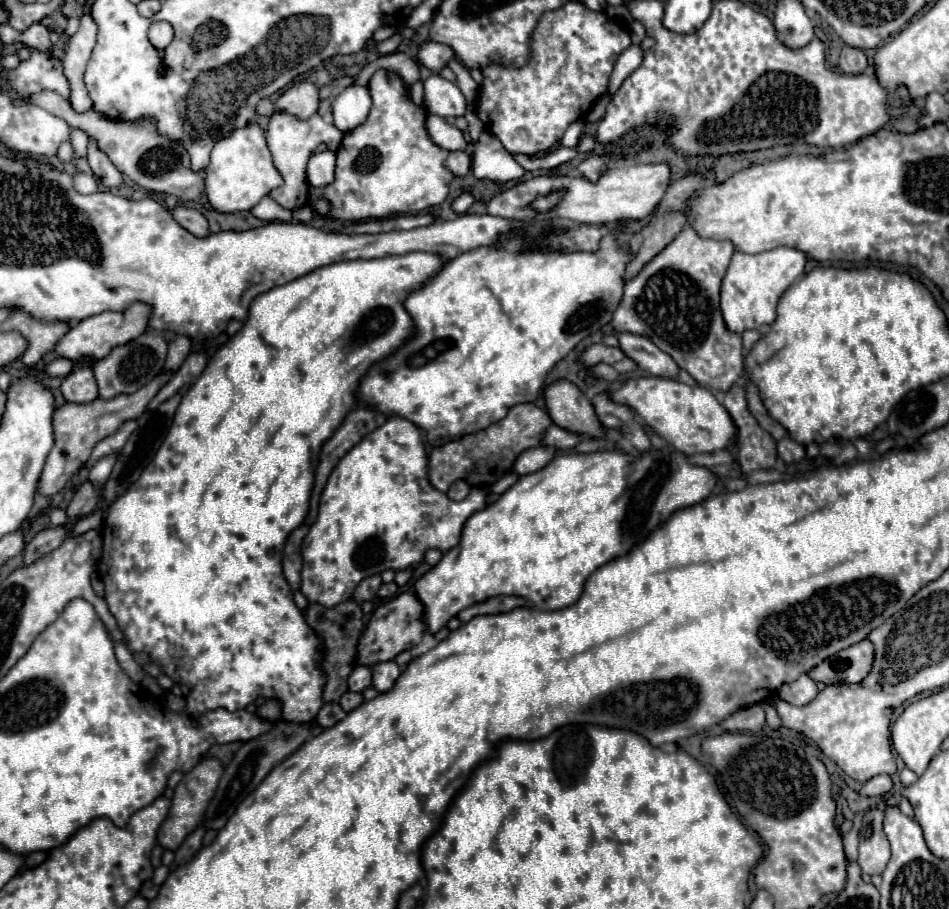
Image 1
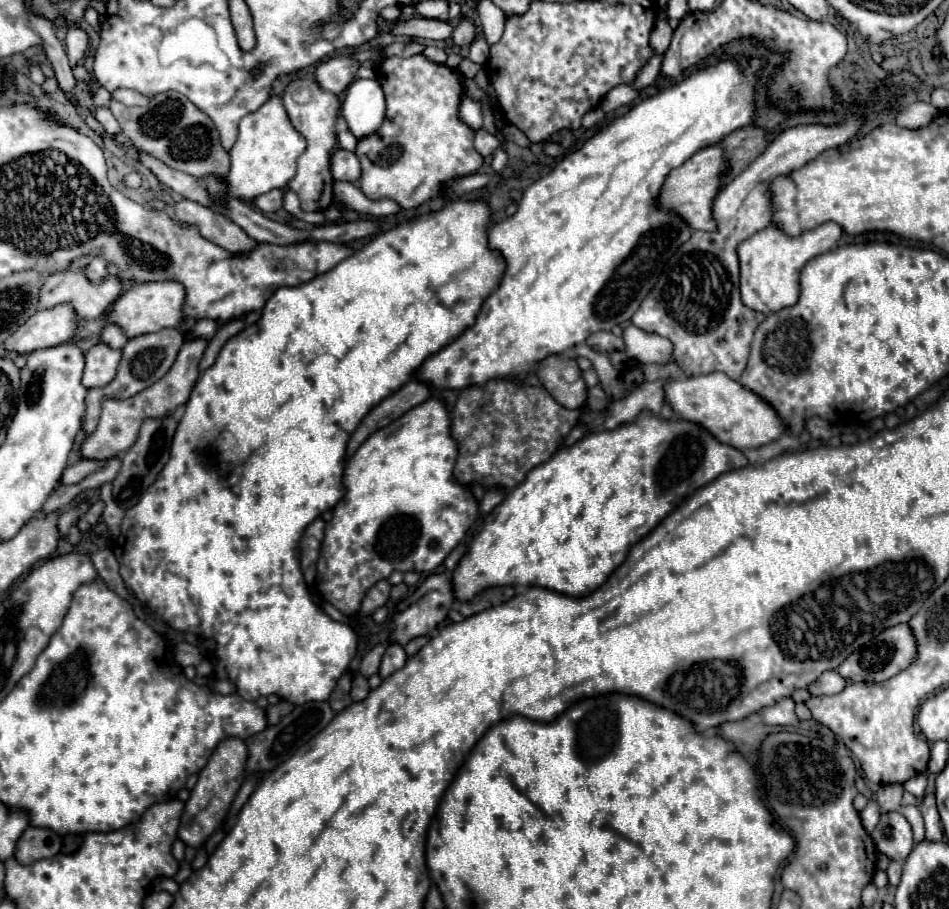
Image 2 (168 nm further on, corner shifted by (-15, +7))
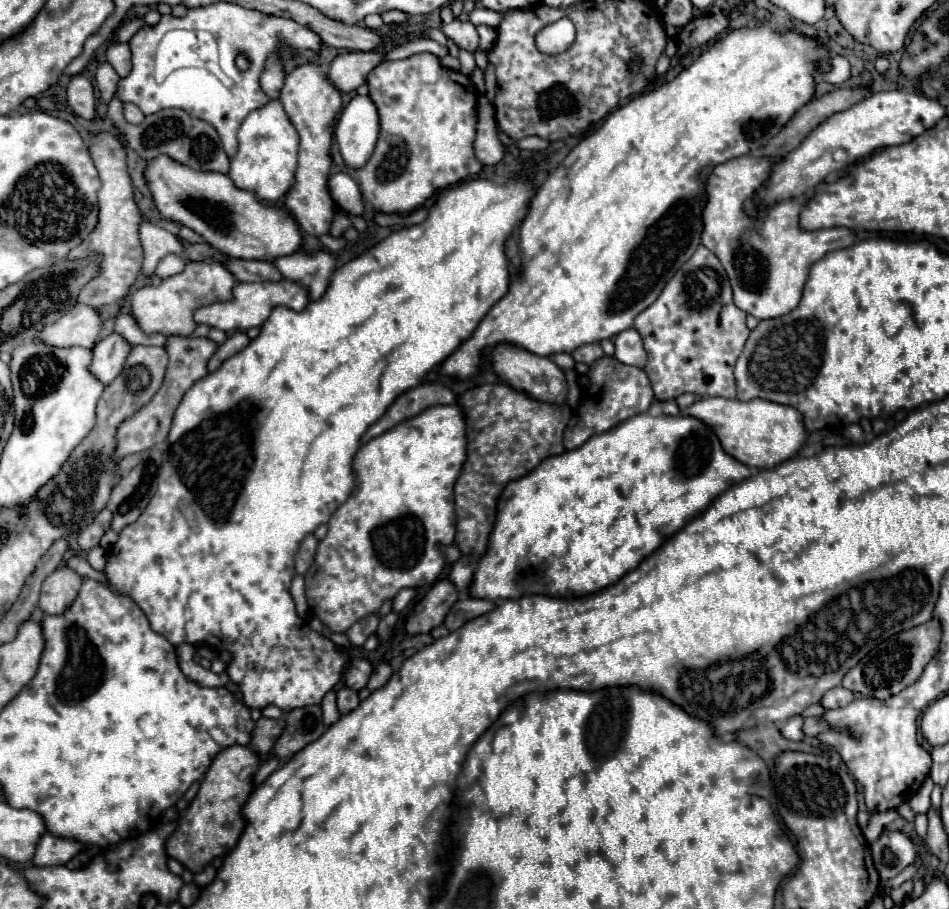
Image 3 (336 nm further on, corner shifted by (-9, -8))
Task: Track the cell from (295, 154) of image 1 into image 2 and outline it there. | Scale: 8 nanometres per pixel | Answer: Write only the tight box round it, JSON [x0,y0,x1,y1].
[254,77,339,212]

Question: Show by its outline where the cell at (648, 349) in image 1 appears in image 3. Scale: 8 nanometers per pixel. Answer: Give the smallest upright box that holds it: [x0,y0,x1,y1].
[615,328,647,368]

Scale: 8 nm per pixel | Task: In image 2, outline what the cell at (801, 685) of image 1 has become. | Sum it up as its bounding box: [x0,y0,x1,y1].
[809,671,847,695]

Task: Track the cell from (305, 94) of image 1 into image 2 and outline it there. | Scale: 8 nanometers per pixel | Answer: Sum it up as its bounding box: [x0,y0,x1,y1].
[315,57,359,95]

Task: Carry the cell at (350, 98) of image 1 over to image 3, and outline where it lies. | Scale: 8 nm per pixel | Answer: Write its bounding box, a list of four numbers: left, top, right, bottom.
[335,96,379,168]

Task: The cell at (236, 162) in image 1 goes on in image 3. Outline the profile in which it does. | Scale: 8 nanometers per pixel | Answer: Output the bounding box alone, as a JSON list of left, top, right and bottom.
[229,100,299,202]

